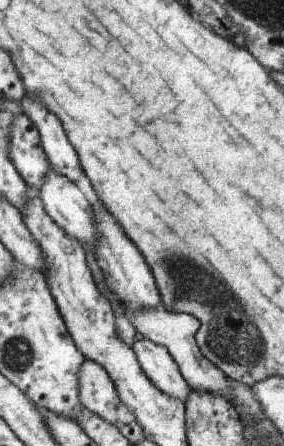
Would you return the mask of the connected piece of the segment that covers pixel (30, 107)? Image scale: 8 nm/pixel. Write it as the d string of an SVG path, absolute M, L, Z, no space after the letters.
M28 94L22 98L20 110L38 126L43 150L51 162L51 170L56 170L60 176L66 176L73 183L78 182L85 173L56 114L32 100Z

